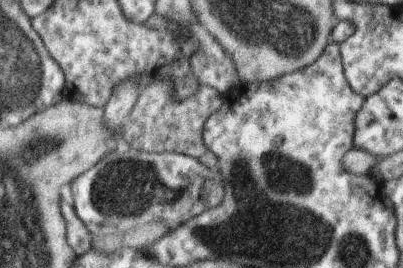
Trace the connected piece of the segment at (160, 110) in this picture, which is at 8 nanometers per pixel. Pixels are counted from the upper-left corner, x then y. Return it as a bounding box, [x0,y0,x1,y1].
[123,77,225,170]

